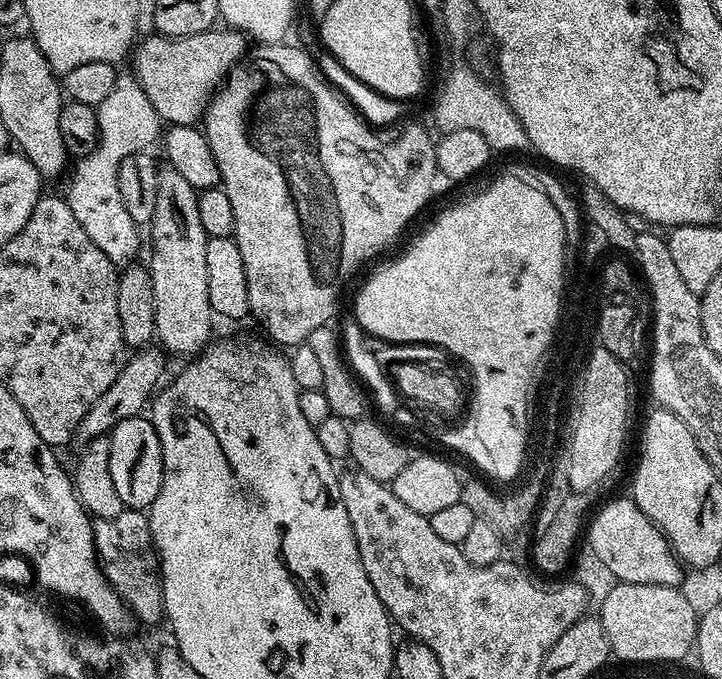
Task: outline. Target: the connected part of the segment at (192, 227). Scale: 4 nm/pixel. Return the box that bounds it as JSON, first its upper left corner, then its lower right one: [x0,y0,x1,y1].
[150,167,214,358]

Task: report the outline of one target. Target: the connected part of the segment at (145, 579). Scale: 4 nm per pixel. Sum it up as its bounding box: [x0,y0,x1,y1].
[92,510,165,624]

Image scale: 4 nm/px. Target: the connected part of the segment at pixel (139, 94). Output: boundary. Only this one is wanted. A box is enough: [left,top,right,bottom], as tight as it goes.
[95,71,162,160]

